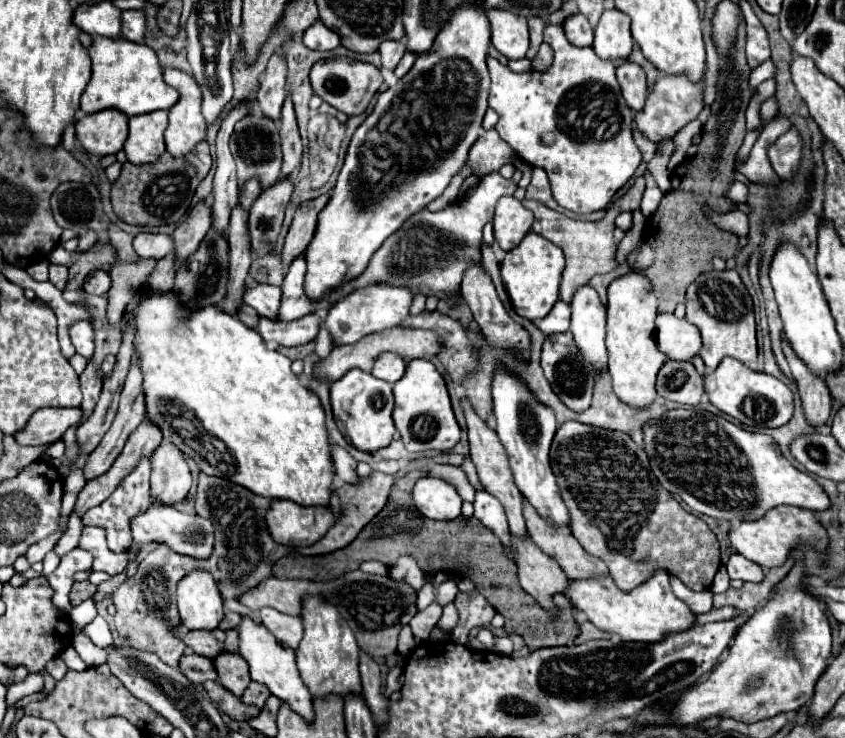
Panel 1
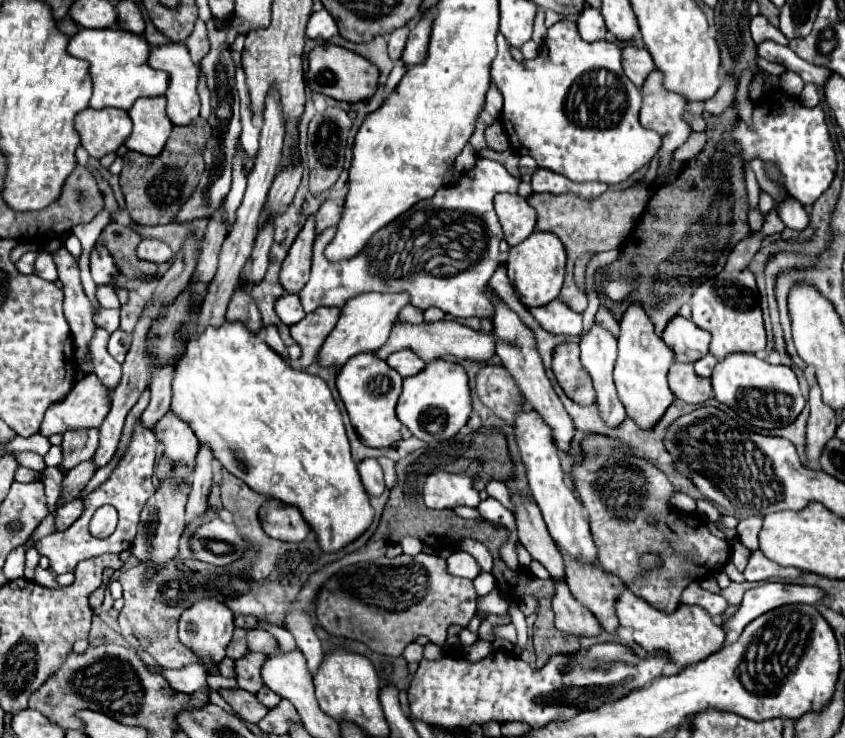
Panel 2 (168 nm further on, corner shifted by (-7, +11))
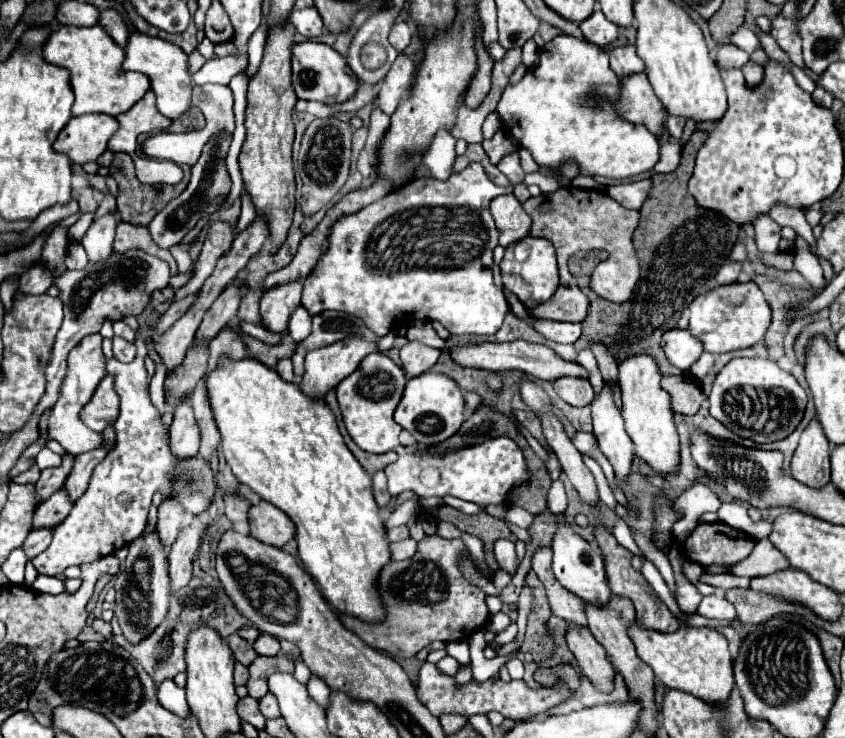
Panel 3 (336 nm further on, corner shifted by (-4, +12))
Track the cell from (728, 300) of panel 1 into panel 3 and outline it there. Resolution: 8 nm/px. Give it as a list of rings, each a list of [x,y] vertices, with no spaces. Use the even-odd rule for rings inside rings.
[[[754,281],[718,285],[698,295],[690,303],[690,333],[694,333],[708,353],[728,353],[748,349],[764,339],[770,325],[770,307]]]

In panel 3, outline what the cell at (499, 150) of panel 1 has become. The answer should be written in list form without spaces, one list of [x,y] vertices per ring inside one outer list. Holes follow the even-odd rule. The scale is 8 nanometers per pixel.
[[[502,129],[492,137],[492,139],[484,139],[482,141],[482,147],[484,147],[484,151],[488,153],[488,157],[490,157],[490,161],[496,165],[504,155],[508,155],[508,153],[512,153],[512,151],[516,151],[518,149],[518,145],[514,145],[514,139],[508,135],[508,133],[504,133]]]

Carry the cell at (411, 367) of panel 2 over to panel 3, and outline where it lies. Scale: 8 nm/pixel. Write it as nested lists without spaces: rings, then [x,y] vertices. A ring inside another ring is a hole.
[[[406,343],[400,349],[400,361],[402,361],[402,369],[406,375],[416,377],[426,373],[440,357],[440,349],[432,349],[428,345],[422,343]]]

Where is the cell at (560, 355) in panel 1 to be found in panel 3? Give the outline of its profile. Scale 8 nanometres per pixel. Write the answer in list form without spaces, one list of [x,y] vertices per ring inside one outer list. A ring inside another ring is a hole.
[[[558,377],[554,381],[554,391],[574,407],[584,407],[594,399],[594,389],[584,377]]]

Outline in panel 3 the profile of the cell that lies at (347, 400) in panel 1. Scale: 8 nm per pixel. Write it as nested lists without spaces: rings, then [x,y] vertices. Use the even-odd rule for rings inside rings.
[[[370,353],[350,377],[340,381],[340,385],[336,387],[336,397],[342,409],[346,429],[360,449],[368,453],[386,453],[400,445],[398,433],[402,431],[402,427],[394,421],[392,413],[402,397],[404,385],[404,371],[382,353]]]

